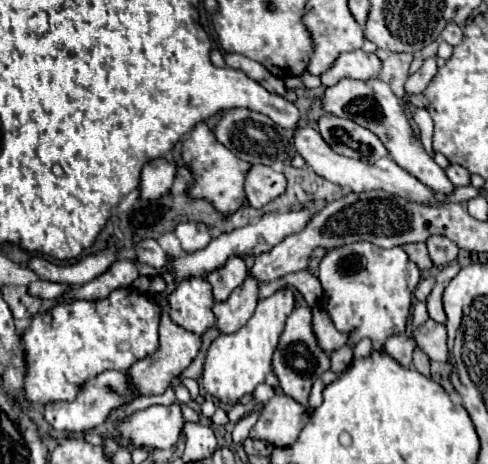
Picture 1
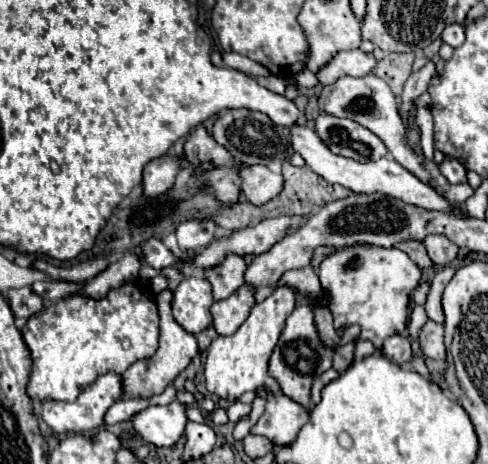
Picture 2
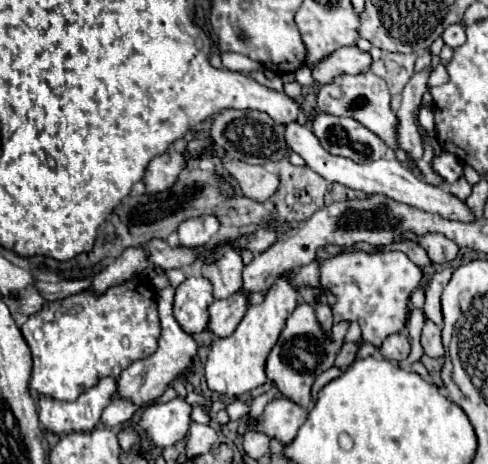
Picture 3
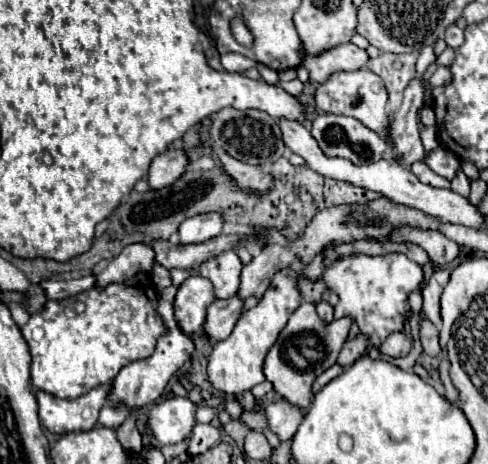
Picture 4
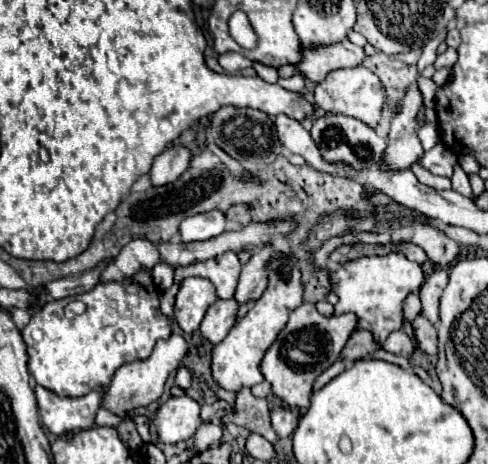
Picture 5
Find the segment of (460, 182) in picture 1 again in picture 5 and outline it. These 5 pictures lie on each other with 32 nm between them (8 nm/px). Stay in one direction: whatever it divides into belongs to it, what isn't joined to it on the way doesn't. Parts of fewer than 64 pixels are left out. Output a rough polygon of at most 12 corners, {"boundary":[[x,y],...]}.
{"boundary":[[438,142],[418,158],[432,174],[452,176],[456,154]]}

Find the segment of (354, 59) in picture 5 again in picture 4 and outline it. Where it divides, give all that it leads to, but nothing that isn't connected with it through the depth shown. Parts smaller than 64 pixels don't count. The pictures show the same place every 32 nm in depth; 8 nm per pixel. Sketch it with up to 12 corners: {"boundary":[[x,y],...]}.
{"boundary":[[346,42],[304,54],[300,66],[322,84],[332,72],[364,68],[366,50]]}

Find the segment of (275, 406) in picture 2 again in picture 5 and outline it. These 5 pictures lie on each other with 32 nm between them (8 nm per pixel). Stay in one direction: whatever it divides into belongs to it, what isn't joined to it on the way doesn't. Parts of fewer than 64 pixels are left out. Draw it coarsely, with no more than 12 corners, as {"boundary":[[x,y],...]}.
{"boundary":[[288,406],[270,410],[278,436],[294,432],[298,420]]}

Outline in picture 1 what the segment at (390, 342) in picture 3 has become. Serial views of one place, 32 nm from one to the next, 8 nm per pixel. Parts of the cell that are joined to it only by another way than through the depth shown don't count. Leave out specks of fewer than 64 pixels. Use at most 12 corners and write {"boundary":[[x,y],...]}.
{"boundary":[[404,334],[390,336],[384,352],[398,364],[410,366],[414,340]]}

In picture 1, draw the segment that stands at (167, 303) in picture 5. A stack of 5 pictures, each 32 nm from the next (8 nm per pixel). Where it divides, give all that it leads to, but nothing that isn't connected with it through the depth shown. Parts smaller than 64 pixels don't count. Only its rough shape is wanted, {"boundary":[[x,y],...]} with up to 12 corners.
{"boundary":[[160,300],[160,346],[126,372],[136,394],[162,394],[200,350]]}

